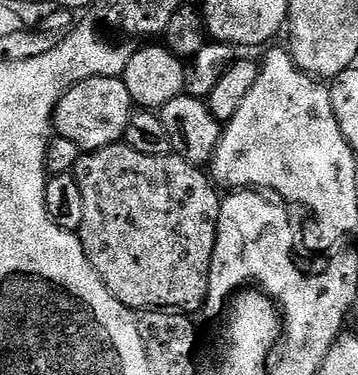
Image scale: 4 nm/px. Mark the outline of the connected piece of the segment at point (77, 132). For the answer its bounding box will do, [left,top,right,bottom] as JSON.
[52,76,134,151]

